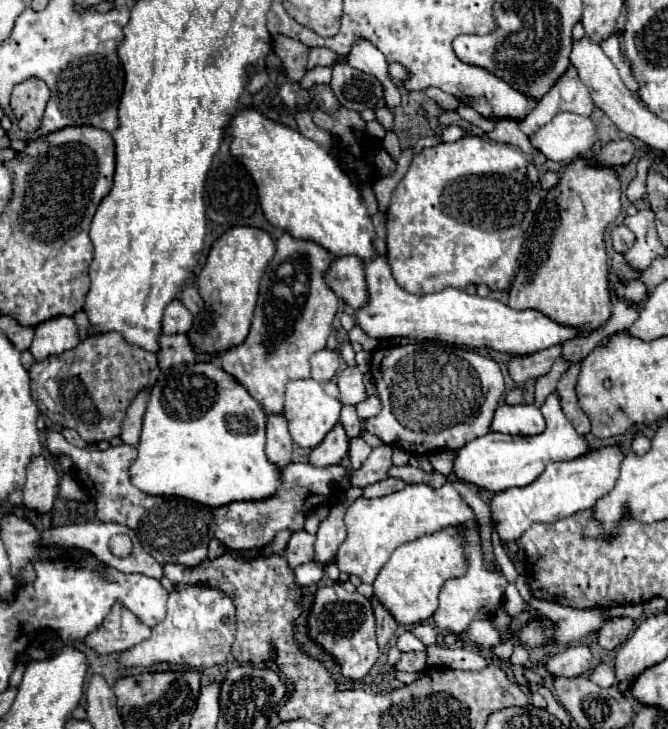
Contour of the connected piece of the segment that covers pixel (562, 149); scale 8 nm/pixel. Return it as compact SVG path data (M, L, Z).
M561 112L549 124L541 126L541 130L537 130L537 134L531 134L529 142L541 154L545 154L547 160L571 162L575 156L589 154L595 148L597 132L595 132L595 126L593 126L591 118L585 118L585 116L579 116L579 114L571 114L571 112Z

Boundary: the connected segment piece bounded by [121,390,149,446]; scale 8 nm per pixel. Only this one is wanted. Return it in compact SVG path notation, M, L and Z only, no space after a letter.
M149 390L139 392L139 396L131 402L125 422L123 422L123 430L121 430L121 440L125 444L137 446L139 444L139 436L141 436L141 424L143 424L143 414L145 414L145 406L149 400Z

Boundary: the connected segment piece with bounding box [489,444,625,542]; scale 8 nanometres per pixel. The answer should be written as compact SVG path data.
M621 444L601 446L569 462L549 462L549 466L545 466L541 476L529 486L507 488L499 492L489 506L493 512L495 530L499 532L501 540L503 542L519 540L521 534L533 522L557 522L575 512L591 508L599 498L603 498L605 494L609 494L609 490L613 490L619 478L619 466L623 456L625 456L625 450Z

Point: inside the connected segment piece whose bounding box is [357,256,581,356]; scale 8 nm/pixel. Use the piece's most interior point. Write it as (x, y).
(454, 316)

